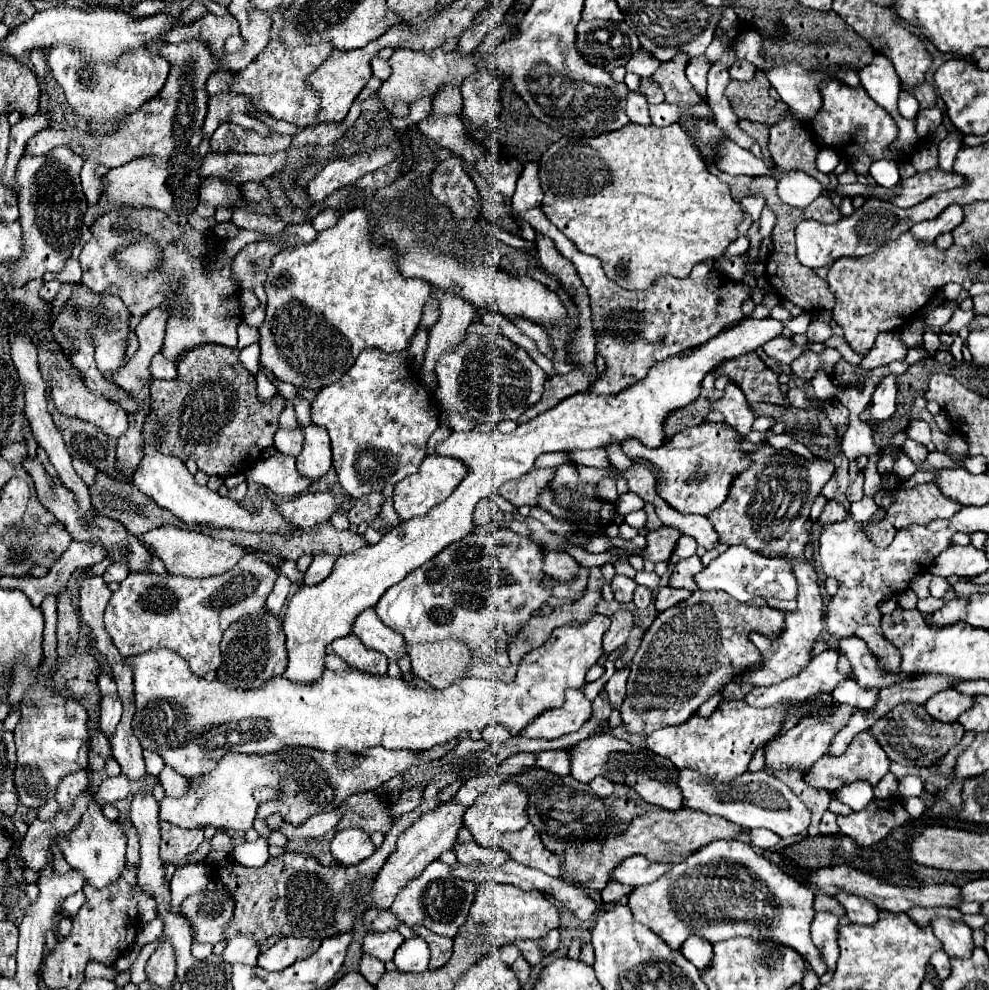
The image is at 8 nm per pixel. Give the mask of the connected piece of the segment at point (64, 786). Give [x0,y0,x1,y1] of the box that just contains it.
[57,770,89,806]

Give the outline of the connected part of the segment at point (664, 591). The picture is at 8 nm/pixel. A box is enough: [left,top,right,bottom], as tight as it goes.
[655,588,689,612]

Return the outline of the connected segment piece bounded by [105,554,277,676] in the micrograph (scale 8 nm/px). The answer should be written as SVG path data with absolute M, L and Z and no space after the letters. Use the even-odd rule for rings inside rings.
M253 554L239 560L227 574L213 578L131 572L105 608L105 628L125 658L169 648L183 656L197 676L203 676L221 664L219 642L223 632L239 618L263 610L275 578L277 572Z

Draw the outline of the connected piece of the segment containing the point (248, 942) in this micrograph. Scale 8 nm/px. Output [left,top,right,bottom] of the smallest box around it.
[223,934,259,966]

